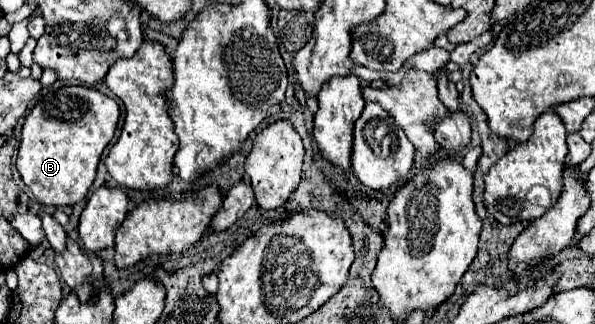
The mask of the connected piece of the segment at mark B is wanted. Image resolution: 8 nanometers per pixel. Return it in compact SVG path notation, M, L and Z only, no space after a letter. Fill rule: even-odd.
M71 85L43 93L43 97L25 117L17 155L17 171L33 197L41 205L53 207L83 201L91 183L95 181L99 157L115 135L117 121L117 101L95 89Z

